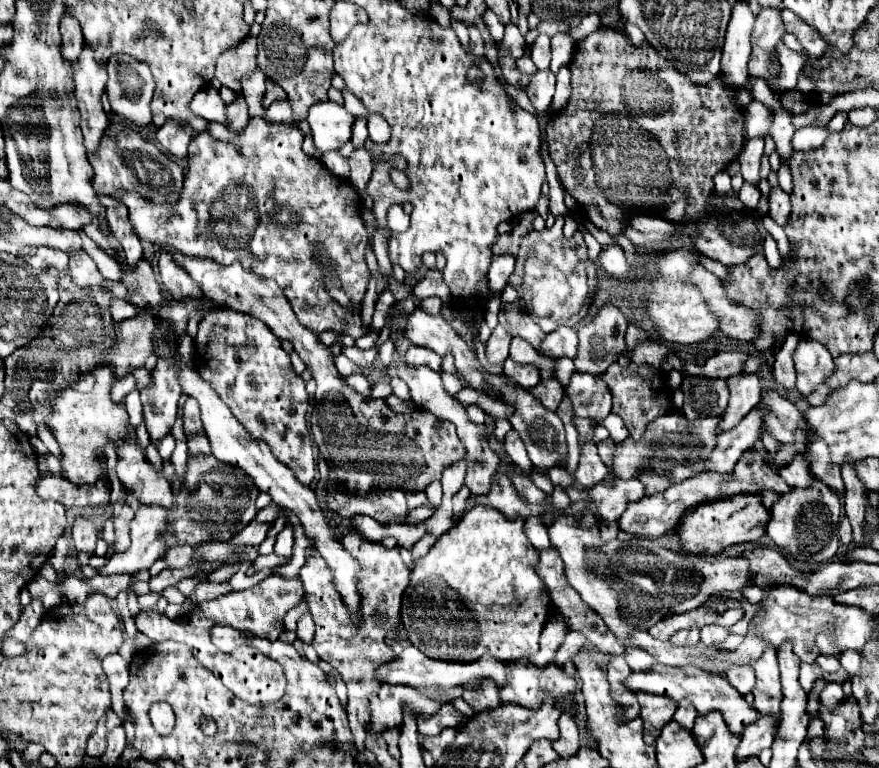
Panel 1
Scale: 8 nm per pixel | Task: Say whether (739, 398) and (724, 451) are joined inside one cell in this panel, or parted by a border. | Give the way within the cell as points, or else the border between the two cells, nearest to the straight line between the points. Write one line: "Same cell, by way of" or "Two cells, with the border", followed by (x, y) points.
Two cells, with the border (719, 434), (731, 431), (734, 427), (737, 427), (738, 423), (761, 402)

